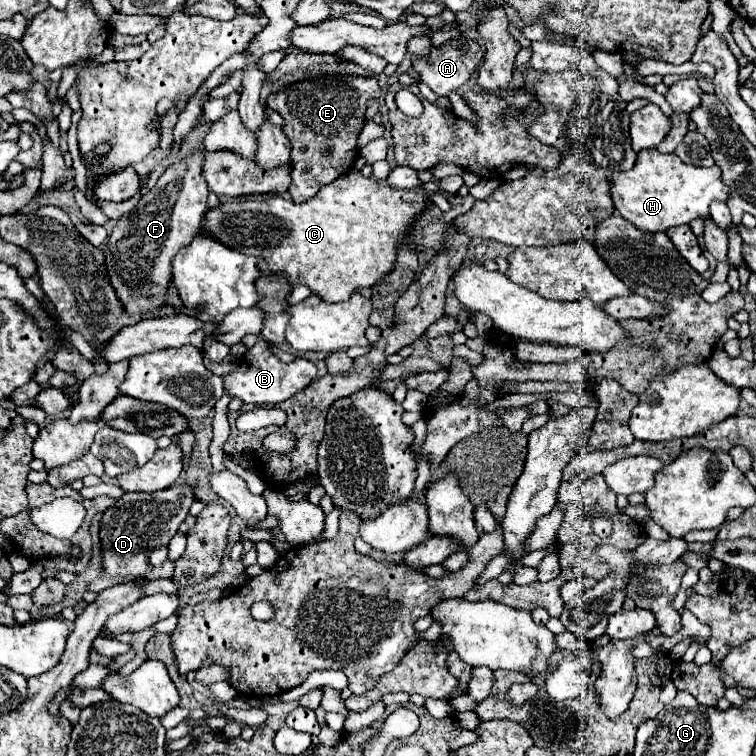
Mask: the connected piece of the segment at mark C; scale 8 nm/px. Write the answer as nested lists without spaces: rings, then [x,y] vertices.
[[[350,170],[302,204],[294,204],[282,196],[224,200],[218,210],[206,212],[204,230],[216,236],[222,244],[260,258],[264,274],[284,272],[292,286],[306,284],[312,294],[320,296],[322,300],[342,302],[348,300],[354,290],[372,288],[376,282],[388,276],[388,272],[392,272],[396,266],[396,252],[408,244],[414,224],[428,206],[432,206],[430,198],[420,190],[392,188],[376,182],[374,178],[364,178],[360,170]]]

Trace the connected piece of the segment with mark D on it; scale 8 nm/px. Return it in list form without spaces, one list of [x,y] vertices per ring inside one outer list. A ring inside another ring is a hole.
[[[188,484],[166,488],[164,492],[126,492],[100,520],[102,574],[104,576],[138,576],[146,578],[152,570],[148,560],[154,548],[166,546],[176,534],[180,522],[188,516],[194,492]]]

